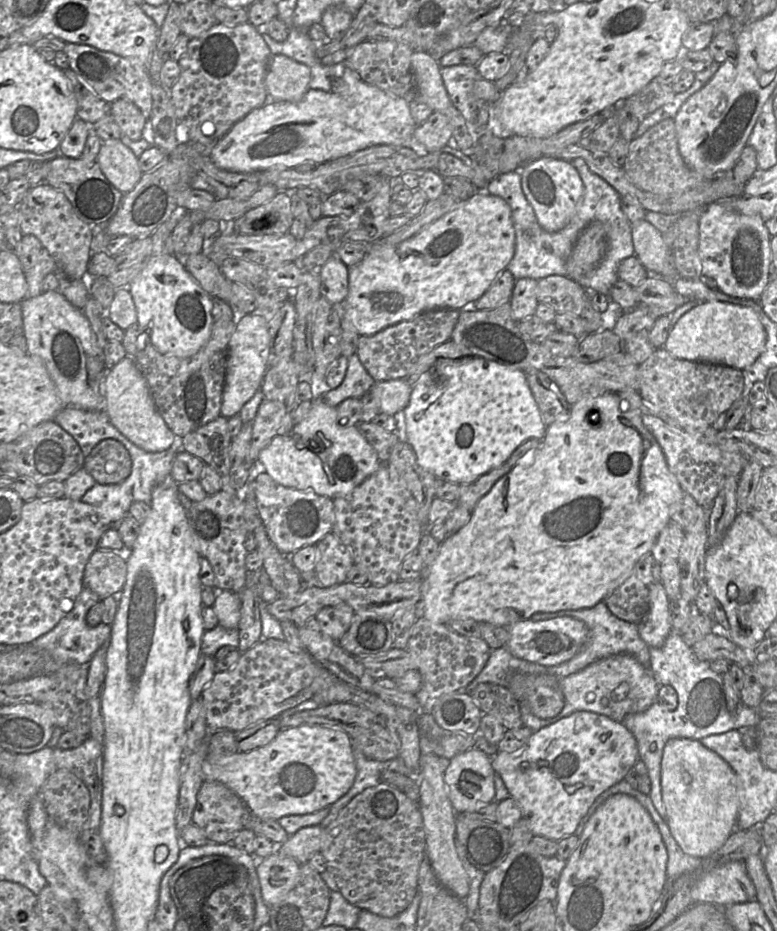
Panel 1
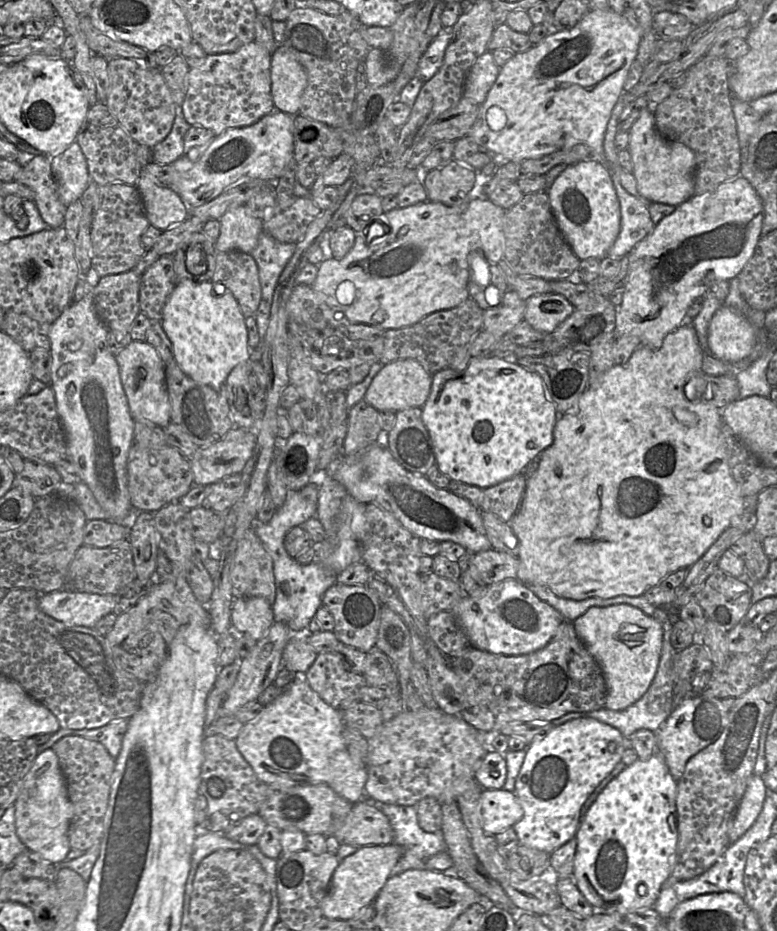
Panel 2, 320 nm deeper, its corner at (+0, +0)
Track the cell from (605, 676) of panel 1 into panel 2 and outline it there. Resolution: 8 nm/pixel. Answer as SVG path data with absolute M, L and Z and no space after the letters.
M657 607L652 617L662 625L663 642L657 672L646 693L637 702L624 710L612 711L604 707L590 712L583 712L585 716L582 716L582 718L592 718L618 729L625 738L629 738L630 735L640 729L657 732L673 710L673 656L676 650L671 644L671 634L673 625L681 618L679 612L675 615L670 615L666 607Z

